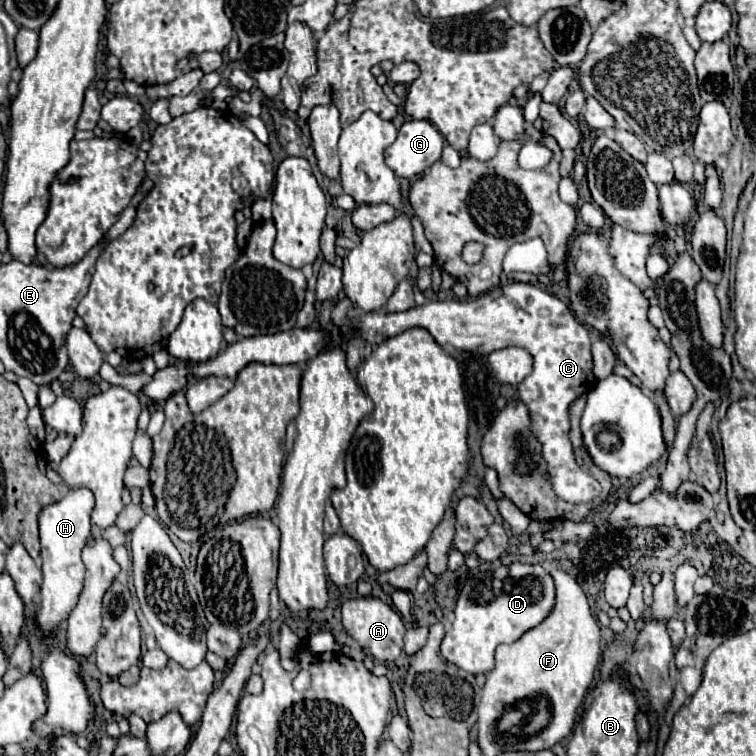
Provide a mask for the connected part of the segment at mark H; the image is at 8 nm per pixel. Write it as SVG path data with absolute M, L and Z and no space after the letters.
M69 488L61 500L43 506L39 512L43 584L41 584L41 608L37 612L37 624L45 632L53 632L77 604L85 576L81 550L85 546L87 536L91 534L89 516L93 506L95 506L95 496L89 488L77 488L77 490Z

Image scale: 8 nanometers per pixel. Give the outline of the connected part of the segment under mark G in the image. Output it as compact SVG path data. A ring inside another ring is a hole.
M409 120L401 126L397 140L385 150L387 166L399 178L423 174L441 158L443 136L427 120Z

